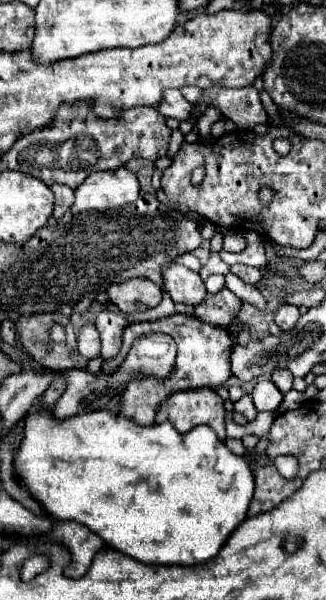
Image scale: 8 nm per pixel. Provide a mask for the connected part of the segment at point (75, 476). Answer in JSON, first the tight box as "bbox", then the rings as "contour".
{"bbox":[16,411,256,565],"contour":[[[40,411],[34,415],[28,413],[24,417],[24,421],[26,421],[24,441],[16,453],[16,475],[28,485],[28,489],[32,489],[32,493],[36,493],[36,497],[40,497],[40,501],[44,501],[44,505],[48,505],[48,513],[52,513],[52,517],[70,519],[70,521],[78,521],[78,523],[86,525],[90,531],[100,535],[108,547],[118,549],[124,555],[134,557],[142,563],[148,563],[148,565],[150,563],[154,563],[154,565],[200,565],[200,563],[206,563],[212,557],[216,557],[216,553],[226,543],[226,539],[232,535],[232,531],[248,515],[248,507],[254,497],[254,485],[256,485],[250,465],[246,463],[244,457],[234,455],[216,437],[216,433],[212,433],[212,429],[208,425],[198,425],[196,429],[192,429],[192,433],[180,435],[180,433],[176,433],[172,423],[142,427],[142,425],[136,425],[136,423],[128,421],[126,417],[114,415],[110,411],[92,411],[92,413],[76,415],[76,417],[70,417],[64,421],[56,421],[48,411]]]}

